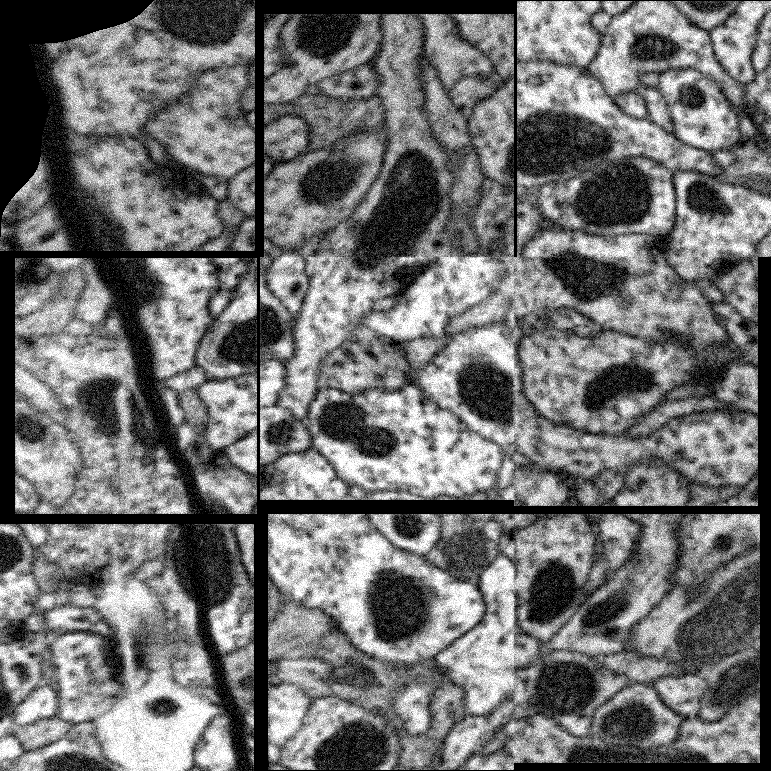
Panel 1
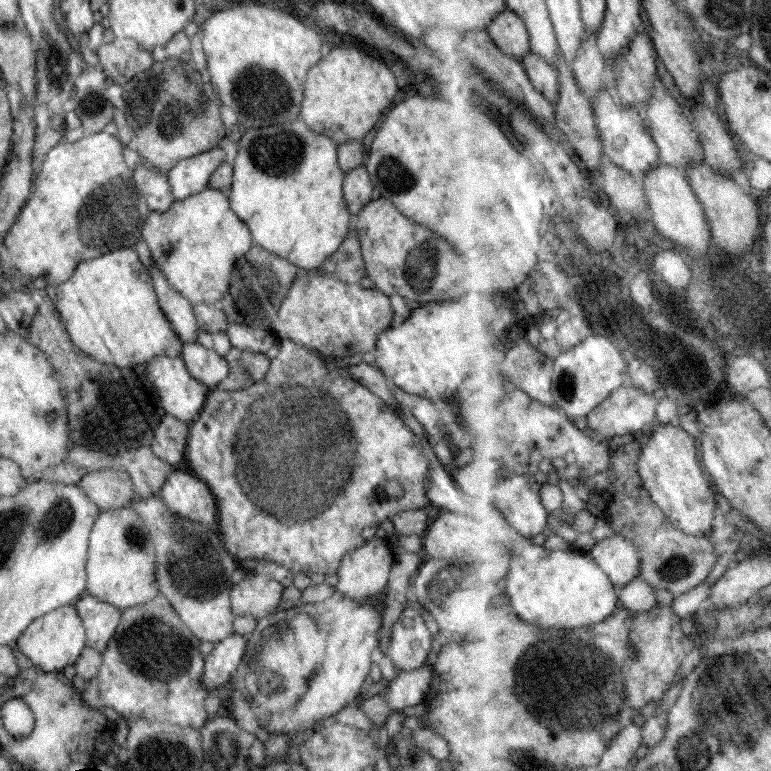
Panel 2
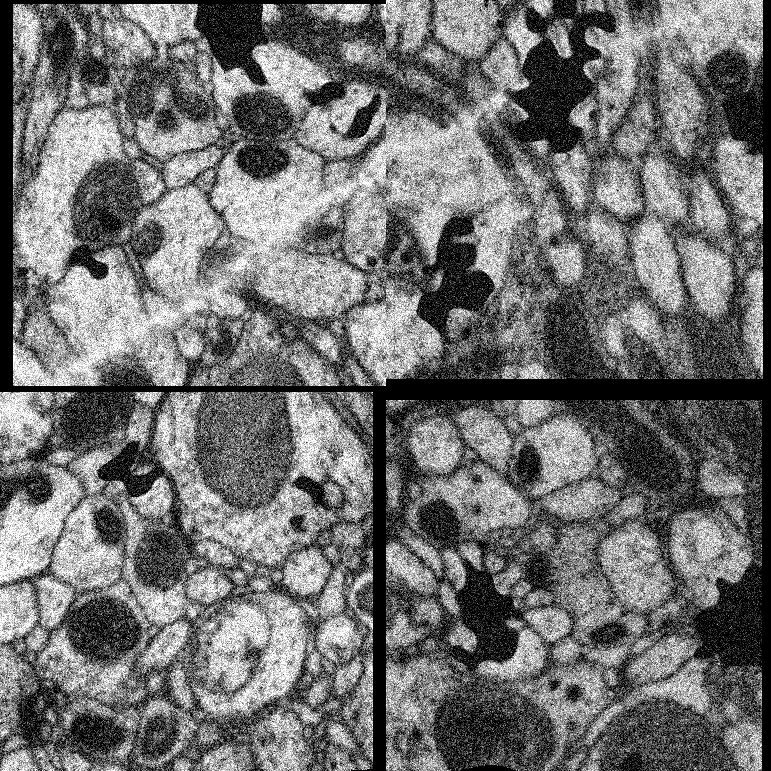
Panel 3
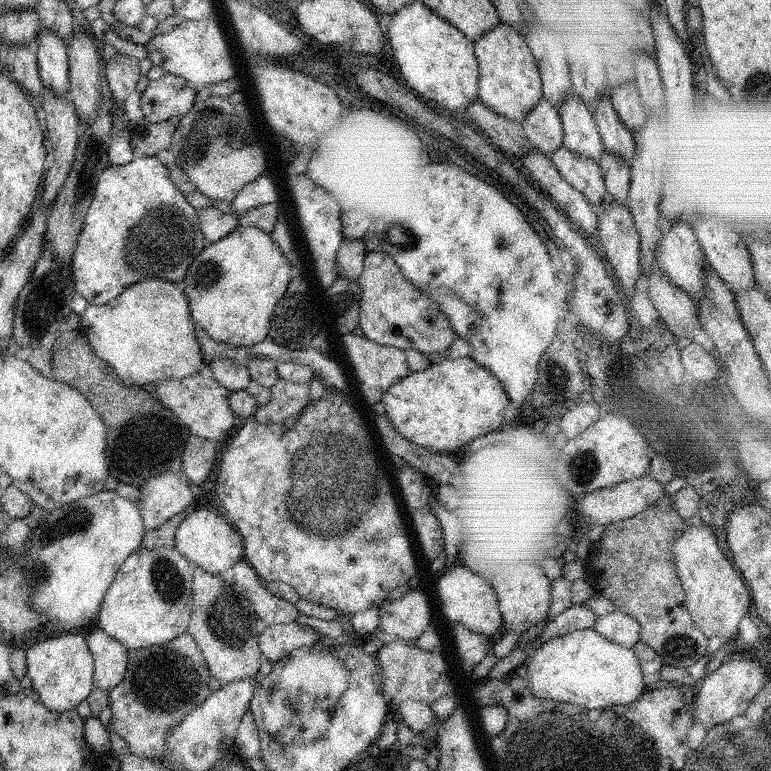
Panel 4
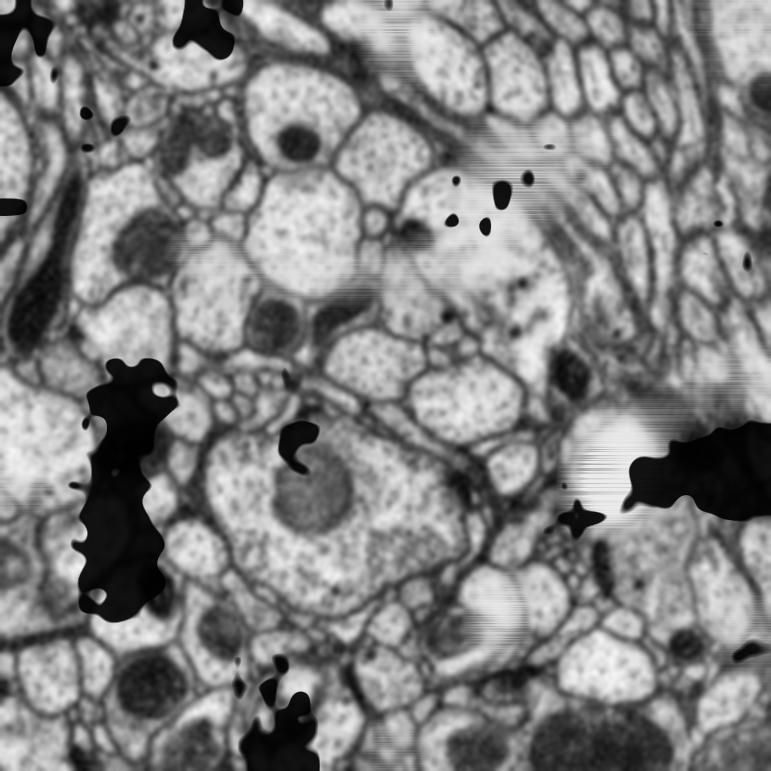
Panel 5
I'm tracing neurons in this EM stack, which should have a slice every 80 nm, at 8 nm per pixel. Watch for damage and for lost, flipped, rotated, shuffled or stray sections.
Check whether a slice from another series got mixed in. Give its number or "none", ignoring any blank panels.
1

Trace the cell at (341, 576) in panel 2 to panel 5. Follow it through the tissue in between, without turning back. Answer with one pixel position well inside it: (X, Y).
(391, 624)

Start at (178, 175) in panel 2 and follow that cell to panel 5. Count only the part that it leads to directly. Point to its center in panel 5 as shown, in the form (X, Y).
(245, 195)

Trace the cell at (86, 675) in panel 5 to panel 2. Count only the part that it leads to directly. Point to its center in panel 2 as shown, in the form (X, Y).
(102, 620)

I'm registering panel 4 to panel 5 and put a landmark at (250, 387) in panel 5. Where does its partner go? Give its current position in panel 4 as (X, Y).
(270, 380)

